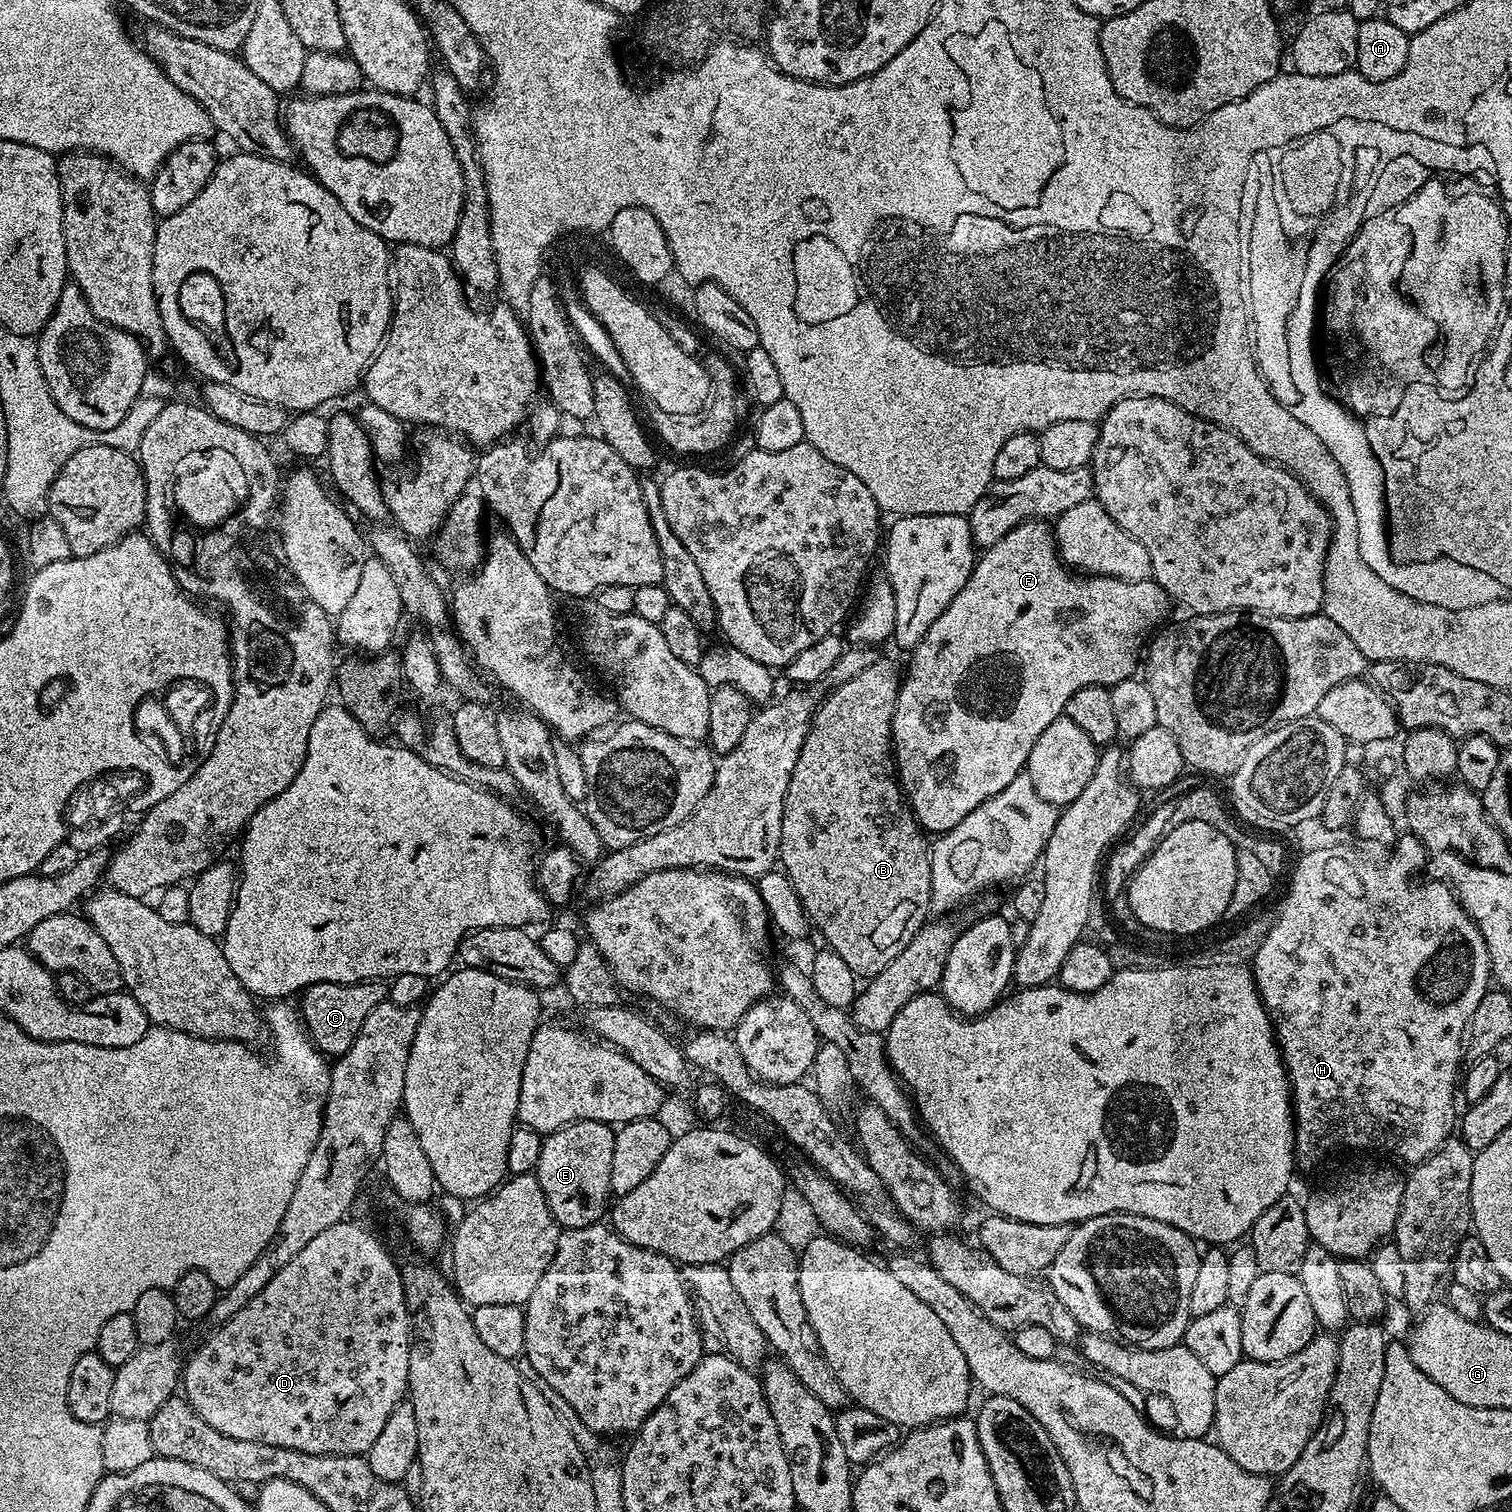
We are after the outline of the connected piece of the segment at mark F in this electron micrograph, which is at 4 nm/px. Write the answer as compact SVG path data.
M1040 518L1026 520L1017 528L1010 529L998 542L994 542L979 553L966 586L958 590L954 602L946 606L946 610L937 618L934 626L930 626L930 630L920 639L920 643L911 653L913 656L908 664L908 672L906 668L903 673L892 719L892 746L902 791L916 816L916 821L920 823L925 833L949 832L954 826L958 826L958 822L962 822L962 818L966 818L966 814L970 814L970 810L974 810L994 794L1006 790L1006 786L1010 786L1010 782L1014 782L1014 778L1025 771L1030 750L1042 734L1042 730L1046 730L1050 722L1064 715L1064 707L1066 702L1070 702L1070 694L1086 686L1095 684L1111 686L1123 680L1133 679L1137 675L1146 641L1165 623L1164 615L1168 612L1170 598L1160 584L1151 578L1119 580L1113 576L1077 574L1069 570L1058 555L1053 529L1049 525L1047 528L1044 524L1047 523Z

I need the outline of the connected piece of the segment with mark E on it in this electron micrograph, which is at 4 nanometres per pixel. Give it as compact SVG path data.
M575 1120L543 1137L542 1154L534 1175L561 1229L590 1226L603 1217L600 1216L603 1212L605 1215L612 1190L610 1162L614 1158L615 1137L609 1125L593 1120Z

